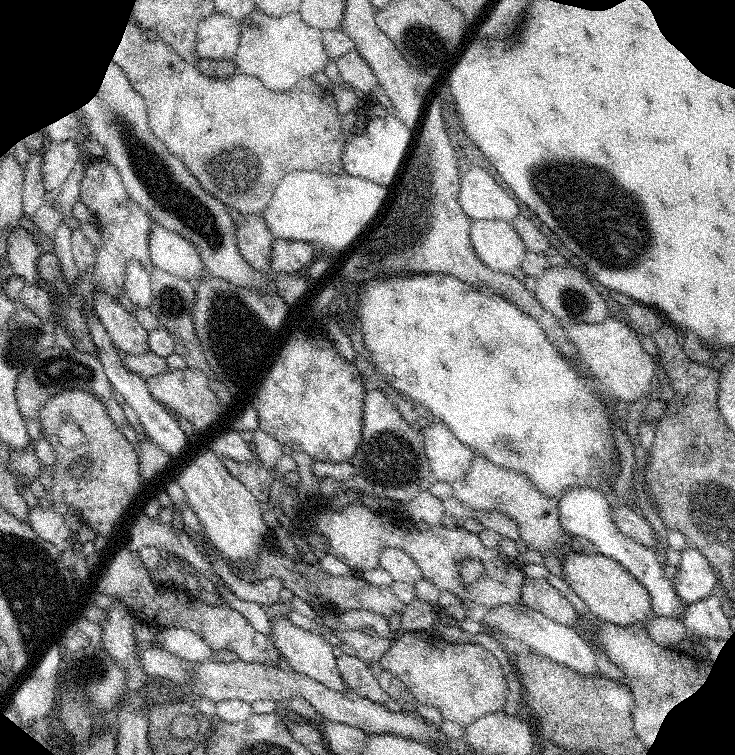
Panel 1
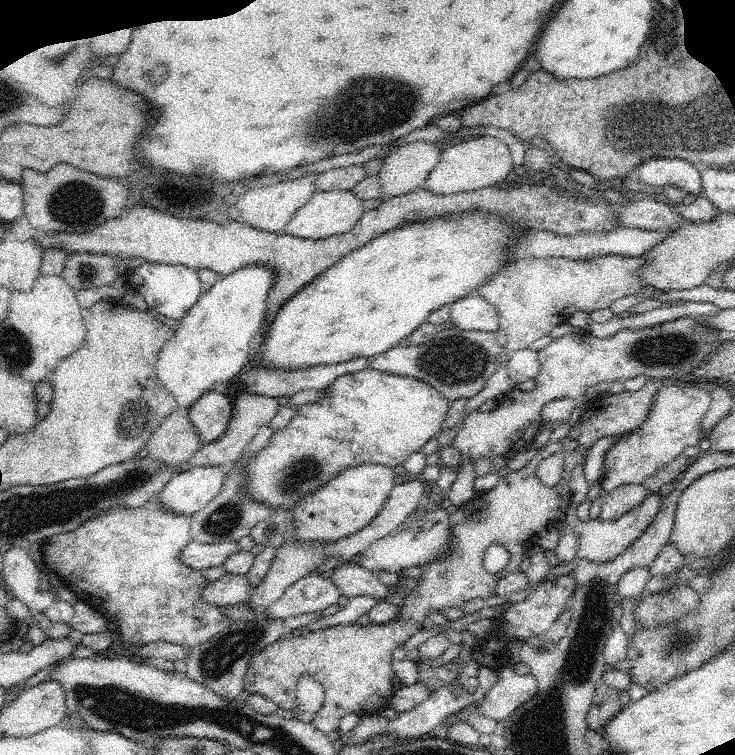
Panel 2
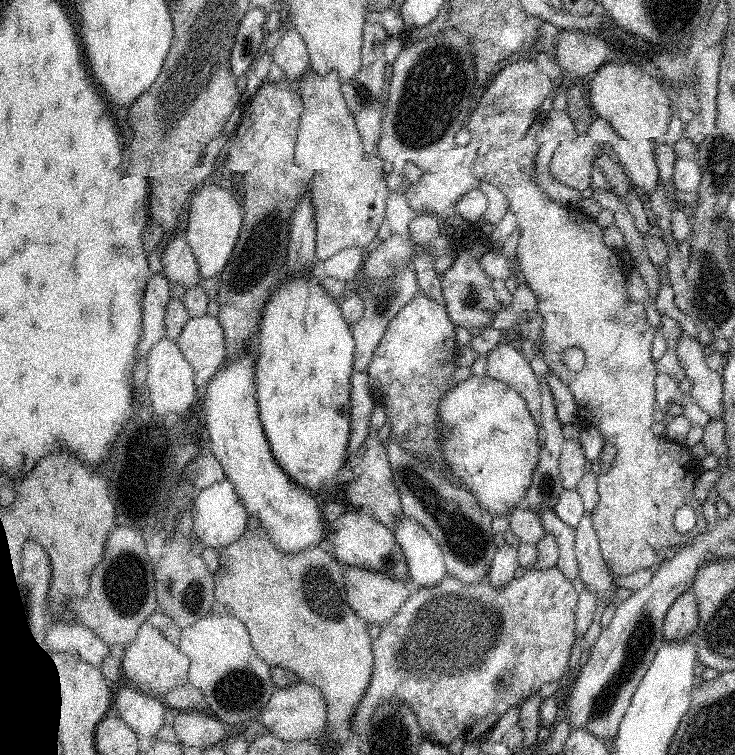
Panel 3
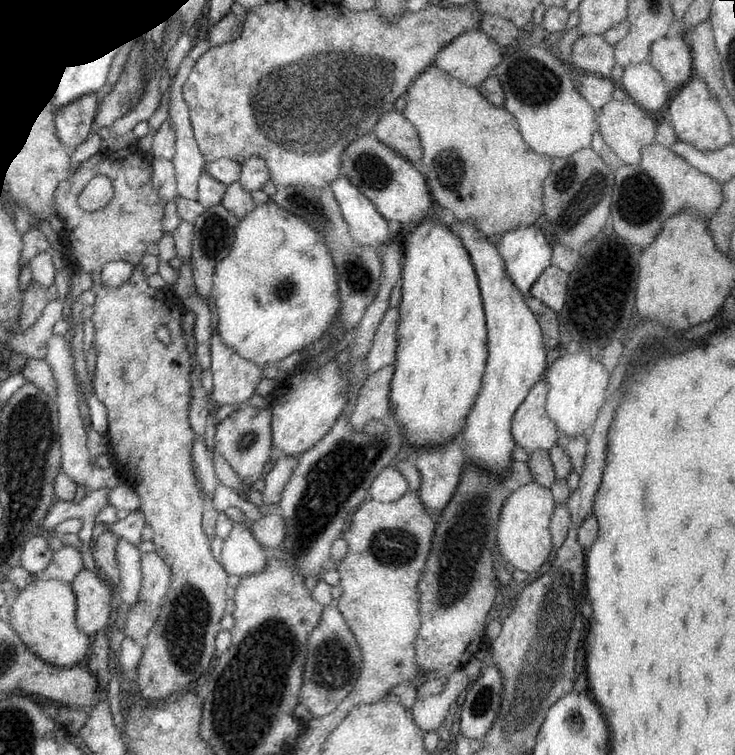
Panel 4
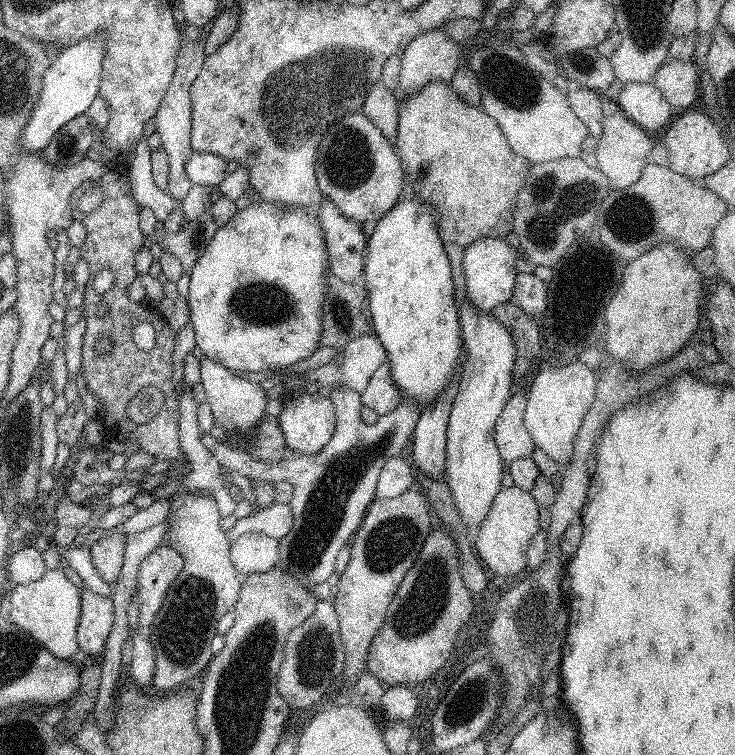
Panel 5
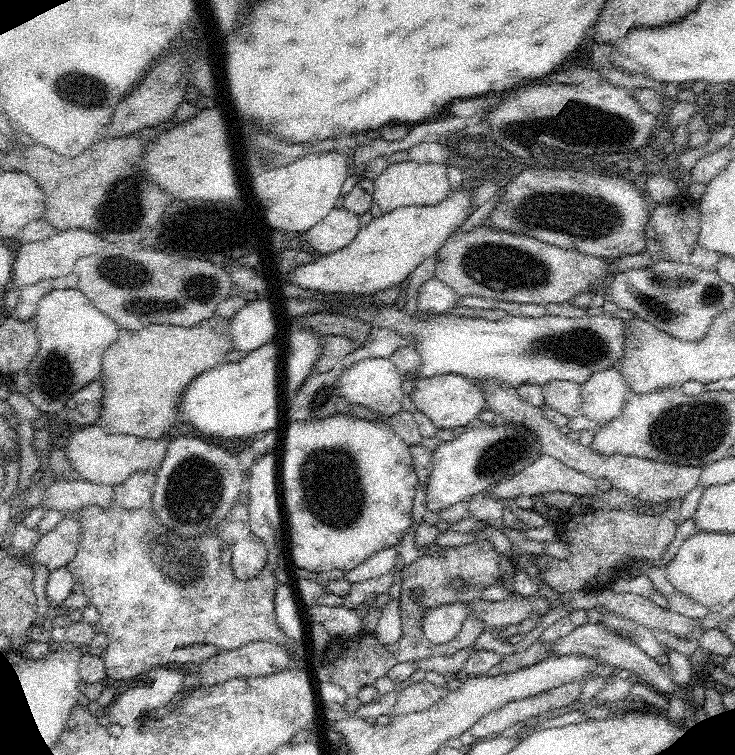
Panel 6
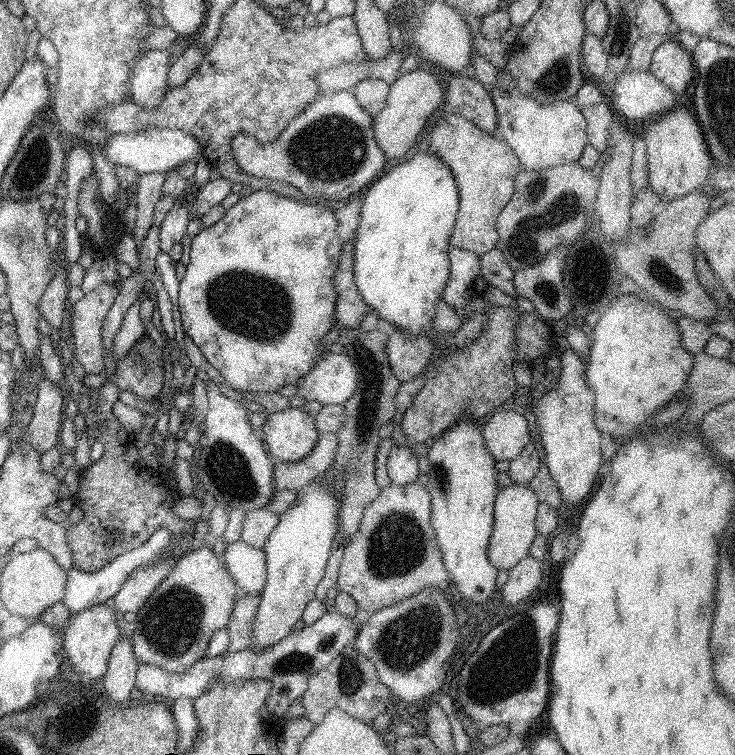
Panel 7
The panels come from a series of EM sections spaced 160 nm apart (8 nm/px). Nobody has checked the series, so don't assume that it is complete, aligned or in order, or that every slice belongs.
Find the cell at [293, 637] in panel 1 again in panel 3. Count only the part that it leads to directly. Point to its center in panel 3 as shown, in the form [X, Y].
[634, 148]

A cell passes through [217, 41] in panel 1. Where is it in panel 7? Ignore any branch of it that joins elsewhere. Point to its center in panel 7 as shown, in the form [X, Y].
[413, 100]

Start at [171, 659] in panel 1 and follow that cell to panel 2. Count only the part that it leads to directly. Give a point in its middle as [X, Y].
[512, 691]

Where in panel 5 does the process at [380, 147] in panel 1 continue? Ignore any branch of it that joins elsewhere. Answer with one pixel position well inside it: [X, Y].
[488, 267]

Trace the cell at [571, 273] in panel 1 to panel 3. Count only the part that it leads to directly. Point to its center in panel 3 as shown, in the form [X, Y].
[180, 266]

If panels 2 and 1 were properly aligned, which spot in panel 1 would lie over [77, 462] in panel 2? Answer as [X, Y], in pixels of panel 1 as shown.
[185, 147]

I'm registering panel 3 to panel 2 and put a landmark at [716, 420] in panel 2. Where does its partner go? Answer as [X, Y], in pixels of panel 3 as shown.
[531, 75]

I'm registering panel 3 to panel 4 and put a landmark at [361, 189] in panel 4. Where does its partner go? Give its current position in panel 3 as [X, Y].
[413, 550]

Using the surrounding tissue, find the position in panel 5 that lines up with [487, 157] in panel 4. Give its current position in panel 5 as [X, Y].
[472, 153]

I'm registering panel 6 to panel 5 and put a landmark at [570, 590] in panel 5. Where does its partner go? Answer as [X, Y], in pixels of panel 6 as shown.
[426, 105]

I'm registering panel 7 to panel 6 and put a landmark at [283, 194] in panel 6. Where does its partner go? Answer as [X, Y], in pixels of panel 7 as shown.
[576, 405]

